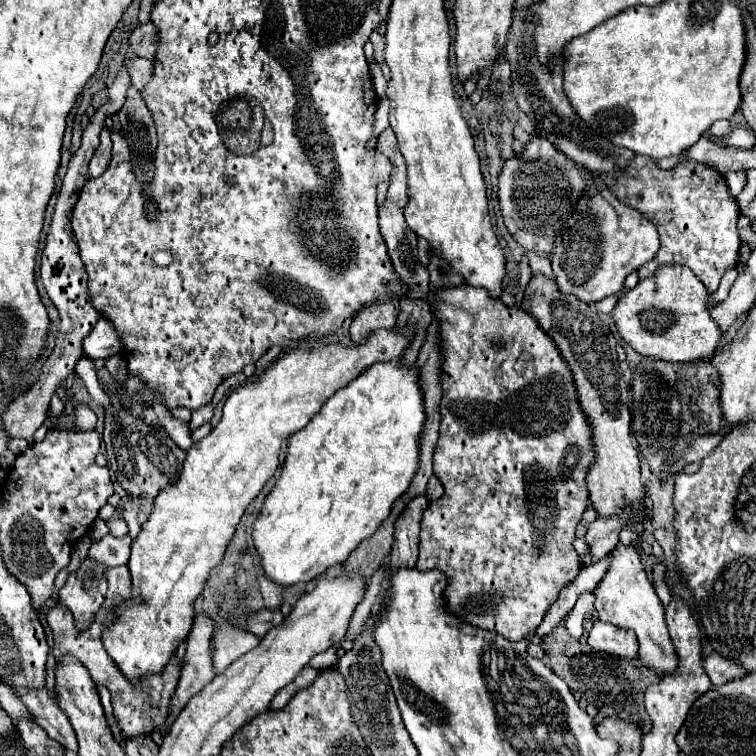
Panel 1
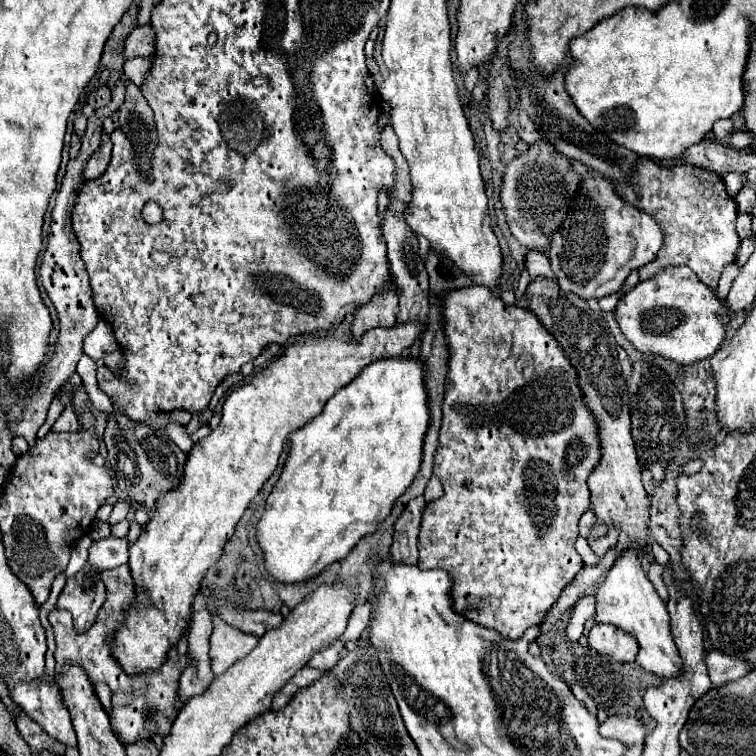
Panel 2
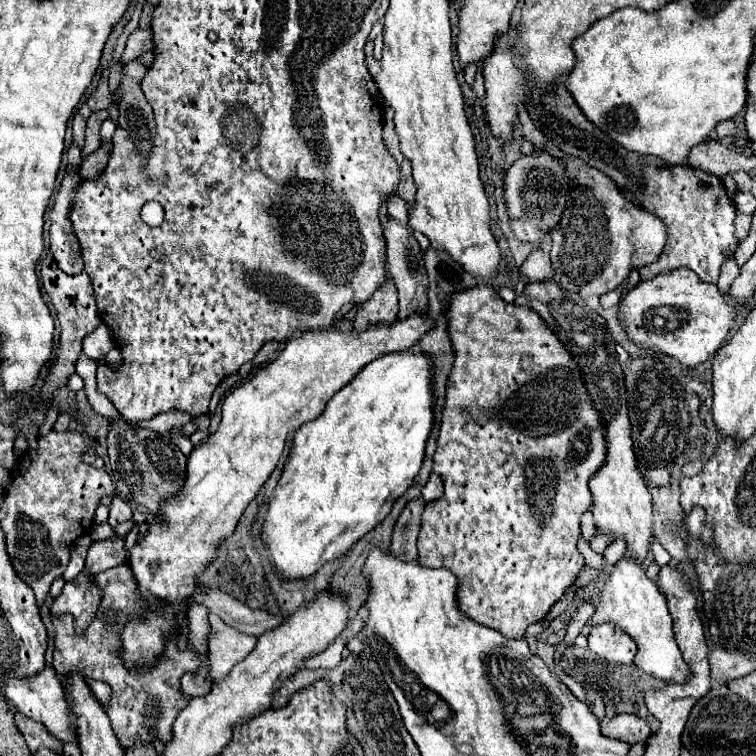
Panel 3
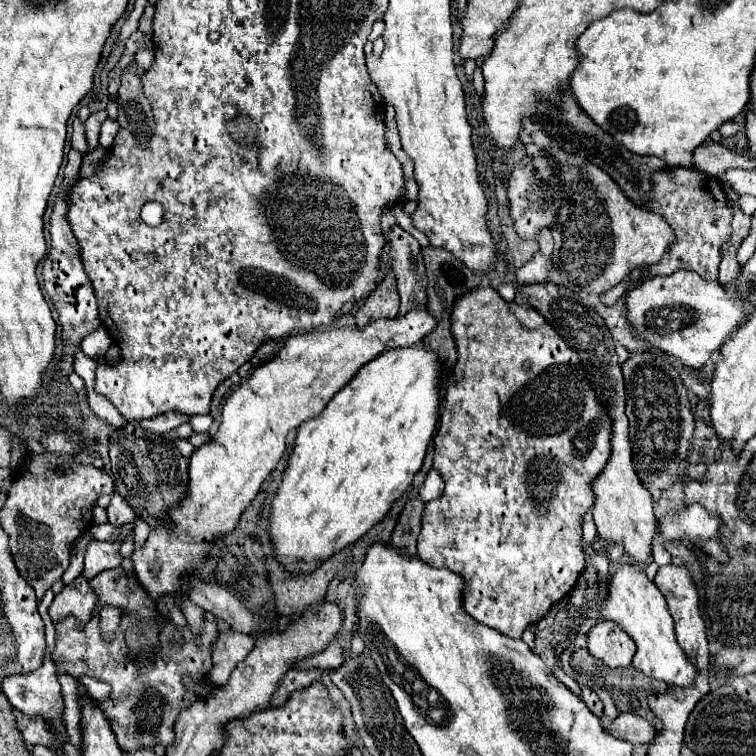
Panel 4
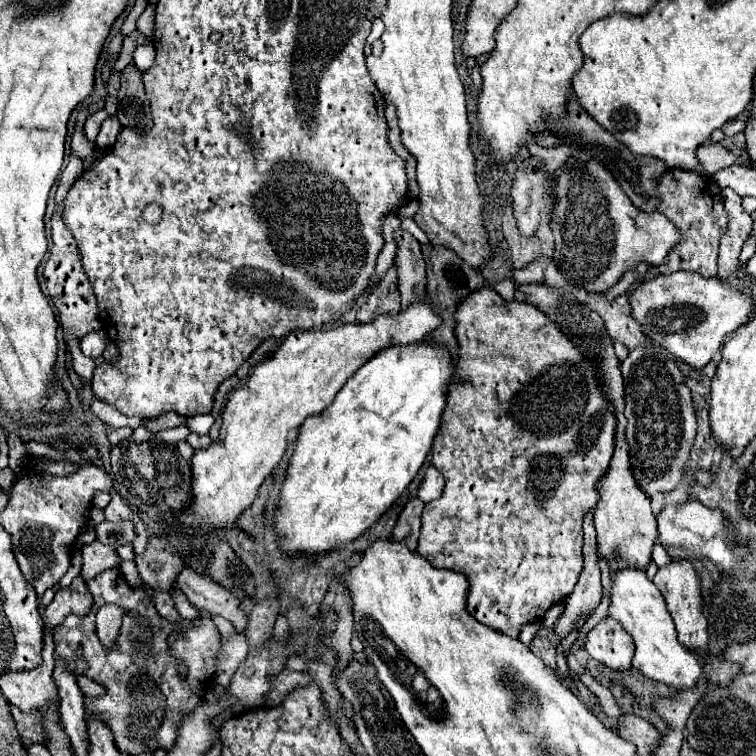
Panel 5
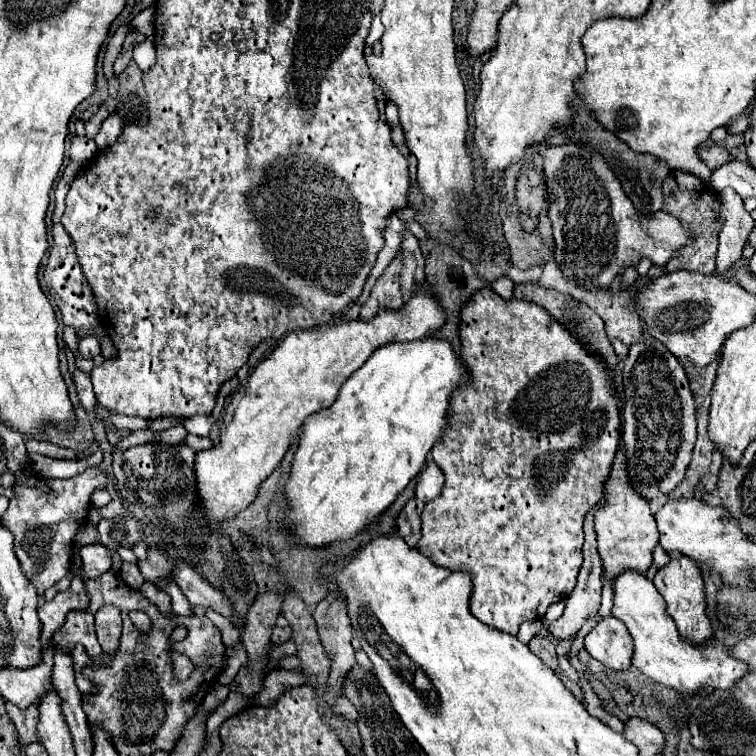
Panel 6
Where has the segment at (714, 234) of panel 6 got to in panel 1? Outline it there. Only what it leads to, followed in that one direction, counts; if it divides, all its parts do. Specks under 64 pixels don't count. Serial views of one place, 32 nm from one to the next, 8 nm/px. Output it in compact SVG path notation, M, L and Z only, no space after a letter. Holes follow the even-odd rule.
M636 156L624 174L600 174L600 178L620 202L636 208L652 222L656 220L660 230L660 252L654 260L640 266L640 280L652 276L660 266L682 264L688 266L710 292L718 290L722 274L736 266L740 250L736 230L740 208L734 196L730 196L722 174L696 162L682 162L672 170L660 170L652 158Z

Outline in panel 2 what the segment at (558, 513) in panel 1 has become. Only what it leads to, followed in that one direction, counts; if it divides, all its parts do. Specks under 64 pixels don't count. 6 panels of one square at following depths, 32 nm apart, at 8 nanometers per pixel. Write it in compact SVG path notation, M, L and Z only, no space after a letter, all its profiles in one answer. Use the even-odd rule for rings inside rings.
M476 284L464 290L450 292L442 304L442 314L446 320L444 332L450 346L450 372L446 376L446 396L442 404L442 428L438 448L434 454L434 474L444 484L444 496L428 502L422 514L422 530L418 536L418 564L420 568L442 568L452 574L452 598L458 614L484 628L500 632L504 638L518 640L528 626L540 624L544 620L546 612L560 598L562 590L576 578L576 574L584 566L582 556L574 548L574 542L578 538L578 520L590 508L590 492L586 480L592 474L592 468L600 464L598 424L596 416L592 416L592 412L588 412L588 406L584 404L584 392L578 384L576 368L572 368L572 362L568 360L564 348L560 348L558 340L538 322L538 316L532 310L518 306L508 306L506 310L506 304L498 294L494 294L486 286Z

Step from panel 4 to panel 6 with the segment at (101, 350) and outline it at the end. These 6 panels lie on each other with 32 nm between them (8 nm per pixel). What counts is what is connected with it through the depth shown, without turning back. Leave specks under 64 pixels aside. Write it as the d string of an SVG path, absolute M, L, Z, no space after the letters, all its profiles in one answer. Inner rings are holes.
M86 336L78 340L78 354L82 358L94 358L96 354L101 353L101 344L96 336Z

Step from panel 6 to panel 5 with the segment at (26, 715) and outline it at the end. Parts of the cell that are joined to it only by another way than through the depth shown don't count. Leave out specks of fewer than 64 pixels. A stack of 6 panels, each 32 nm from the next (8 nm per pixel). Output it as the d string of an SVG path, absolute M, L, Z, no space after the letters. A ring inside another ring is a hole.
M10 706L10 714L16 722L16 728L20 732L20 738L22 738L22 744L24 746L30 746L30 744L40 744L44 740L44 734L42 734L42 718L40 718L40 712L38 710L32 710L32 712L22 712L20 708L16 706Z

